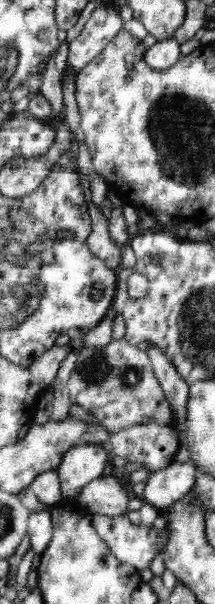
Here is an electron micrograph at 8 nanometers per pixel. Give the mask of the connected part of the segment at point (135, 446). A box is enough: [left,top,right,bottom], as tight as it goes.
[109,423,182,473]

